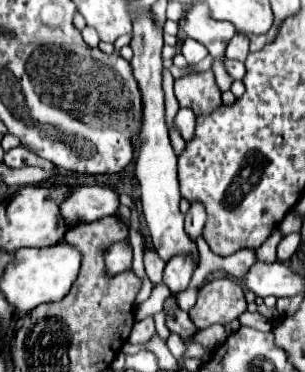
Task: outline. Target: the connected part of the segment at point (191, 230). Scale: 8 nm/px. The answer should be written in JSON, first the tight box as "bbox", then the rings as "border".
{"bbox":[185,201,205,239],"border":[[[193,201],[187,215],[185,215],[185,231],[191,235],[191,239],[197,239],[197,235],[203,233],[205,225],[205,207],[199,201]]]}

